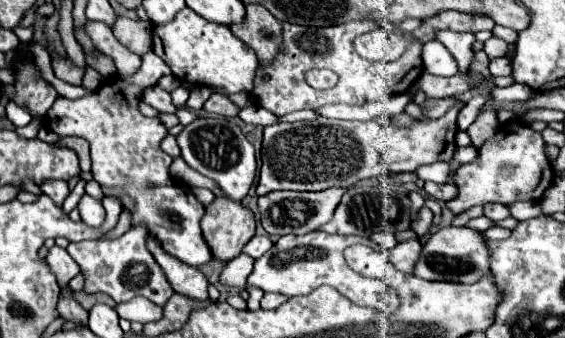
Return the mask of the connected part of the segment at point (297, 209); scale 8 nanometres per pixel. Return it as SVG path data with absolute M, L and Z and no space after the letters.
M351 187L347 189L325 189L325 191L275 191L275 193L267 193L263 197L259 197L259 211L261 211L261 225L265 227L265 231L269 235L307 235L311 231L317 231L319 227L323 227L327 221L331 221L335 209L339 207L339 201L343 197L343 193L347 193Z

